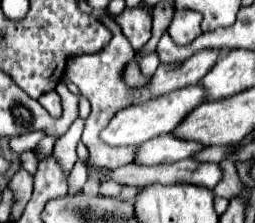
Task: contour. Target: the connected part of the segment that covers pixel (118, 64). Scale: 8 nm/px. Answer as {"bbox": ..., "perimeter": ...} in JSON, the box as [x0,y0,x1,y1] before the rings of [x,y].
{"bbox":[65,21,139,169],"perimeter":[[[107,21],[103,23],[111,33],[111,41],[105,45],[105,49],[101,49],[99,53],[89,53],[89,55],[81,55],[81,57],[75,57],[73,61],[69,61],[67,65],[67,71],[65,71],[65,77],[75,83],[79,89],[81,89],[81,95],[85,95],[91,103],[91,113],[85,121],[85,129],[83,129],[83,143],[87,145],[89,149],[89,159],[91,163],[99,165],[99,167],[109,167],[109,169],[117,169],[117,167],[123,167],[123,165],[129,165],[135,157],[135,149],[137,147],[109,147],[105,145],[101,139],[99,139],[99,131],[109,123],[109,119],[113,117],[113,113],[117,113],[117,109],[123,109],[123,107],[129,107],[133,103],[137,103],[139,99],[139,91],[133,91],[131,87],[127,87],[123,81],[121,81],[121,69],[127,65],[129,59],[135,57],[135,51],[133,47],[129,45],[129,39],[121,33],[119,25],[113,23],[113,21]]]}

